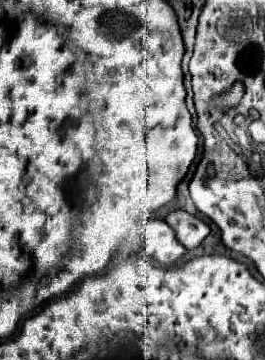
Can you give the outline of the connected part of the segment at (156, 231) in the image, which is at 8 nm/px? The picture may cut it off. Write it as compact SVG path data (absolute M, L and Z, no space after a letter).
M150 219L144 225L144 245L146 257L162 267L172 267L186 255L184 245L176 241L174 231L162 219Z

